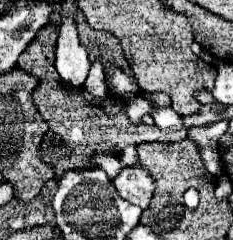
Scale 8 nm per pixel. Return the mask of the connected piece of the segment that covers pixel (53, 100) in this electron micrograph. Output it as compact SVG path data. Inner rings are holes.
M52 25L44 27L38 37L28 45L28 49L18 57L16 67L28 71L28 75L38 79L36 91L32 91L32 101L40 115L48 121L48 133L42 139L40 157L42 161L54 169L54 181L70 169L88 169L92 155L108 153L120 157L120 153L128 145L140 145L146 141L182 141L186 139L186 131L160 131L158 127L140 123L134 125L124 115L122 101L114 95L106 97L92 97L82 87L72 87L70 83L62 81L56 67L54 67L54 49L56 49L58 33ZM86 95L86 97L84 97Z

